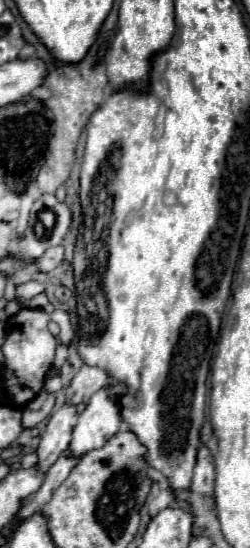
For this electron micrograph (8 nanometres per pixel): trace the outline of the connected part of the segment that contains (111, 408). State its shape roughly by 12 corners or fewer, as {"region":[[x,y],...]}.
{"region":[[109,383],[79,415],[67,453],[81,459],[119,431],[117,397]]}

